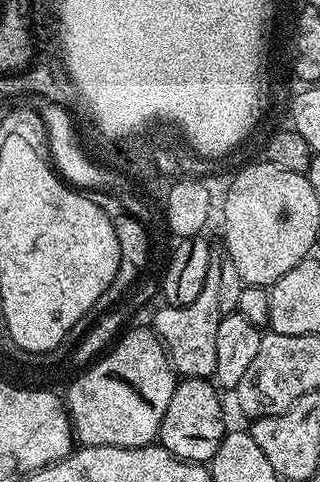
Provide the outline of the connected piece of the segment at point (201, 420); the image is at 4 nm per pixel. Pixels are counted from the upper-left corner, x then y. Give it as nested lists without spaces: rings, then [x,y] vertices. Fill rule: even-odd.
[[[182,377],[172,391],[172,399],[164,411],[156,441],[180,461],[209,463],[216,455],[222,438],[228,432],[222,418],[222,401],[213,380],[204,377]]]

